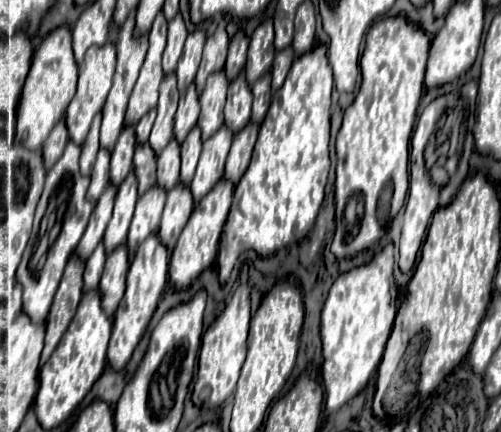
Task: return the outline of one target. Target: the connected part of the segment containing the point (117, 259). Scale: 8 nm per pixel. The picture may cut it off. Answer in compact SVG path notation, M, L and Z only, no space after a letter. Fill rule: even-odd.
M121 246L121 250L113 250L113 254L107 256L105 272L101 276L99 292L101 292L101 308L109 318L113 318L123 294L125 294L125 278L129 270L129 256L127 248Z

